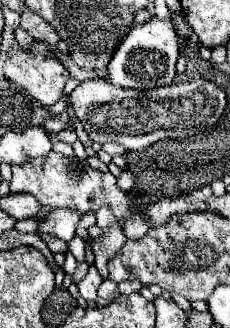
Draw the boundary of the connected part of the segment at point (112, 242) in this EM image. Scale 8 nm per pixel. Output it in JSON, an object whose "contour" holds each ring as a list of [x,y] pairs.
{"contour":[[[100,208],[96,212],[96,226],[102,230],[102,236],[96,238],[96,240],[92,240],[92,250],[94,250],[94,256],[96,256],[94,266],[98,268],[100,276],[106,280],[108,278],[106,264],[124,246],[126,236],[124,236],[122,228],[118,226],[116,216],[112,216],[112,212],[108,208]]]}

